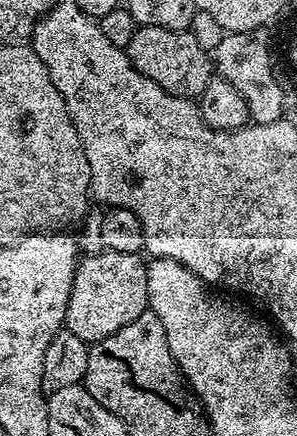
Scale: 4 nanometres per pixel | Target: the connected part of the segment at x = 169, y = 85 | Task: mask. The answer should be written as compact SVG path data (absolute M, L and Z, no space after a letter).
M139 26L125 51L137 71L174 96L197 98L213 78L212 57L197 44L190 30L174 32L161 30L161 26Z

